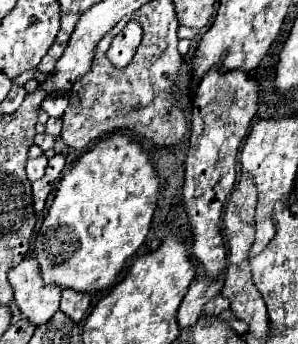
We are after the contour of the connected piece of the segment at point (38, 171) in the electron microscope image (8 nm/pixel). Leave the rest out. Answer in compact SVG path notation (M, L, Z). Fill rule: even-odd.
M44 154L40 158L36 158L36 160L28 160L26 162L26 176L28 176L30 182L34 182L34 180L38 180L38 178L44 176L46 162L48 162L48 158Z

